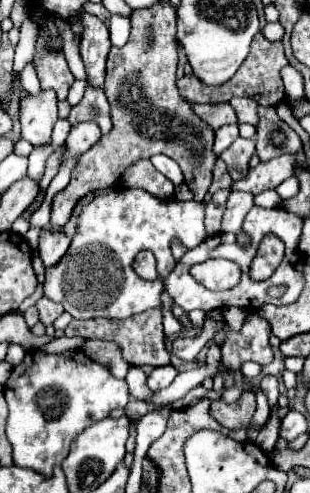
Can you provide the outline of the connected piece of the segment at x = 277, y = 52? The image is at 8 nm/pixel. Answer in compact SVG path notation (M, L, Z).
M258 32L252 40L250 54L246 56L246 60L242 62L242 66L238 68L238 72L234 74L232 80L224 82L222 86L206 86L194 74L188 74L178 80L178 90L188 102L200 102L200 104L228 102L234 96L252 96L262 106L276 106L284 100L284 86L282 86L282 78L280 78L280 70L284 66L288 66L288 58L284 56L282 42L270 42L262 36L262 32Z

